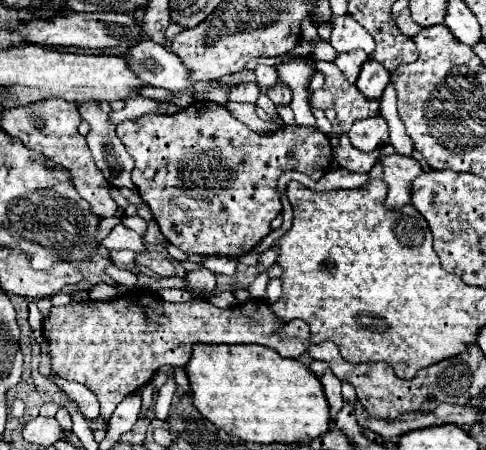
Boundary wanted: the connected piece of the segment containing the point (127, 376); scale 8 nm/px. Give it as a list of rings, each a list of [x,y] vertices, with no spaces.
[[[134,291],[132,295],[114,299],[114,301],[80,301],[68,303],[64,307],[52,307],[50,315],[44,319],[44,339],[50,345],[52,355],[52,371],[68,381],[78,381],[86,385],[100,403],[100,417],[108,423],[116,405],[136,393],[142,385],[146,385],[160,367],[164,365],[186,365],[192,355],[194,343],[260,343],[276,349],[282,357],[300,357],[308,347],[302,339],[282,339],[278,337],[278,329],[286,325],[286,321],[278,319],[270,309],[266,299],[254,299],[242,303],[238,307],[218,309],[208,301],[188,301],[188,303],[166,303],[158,297],[152,297],[144,291]]]

